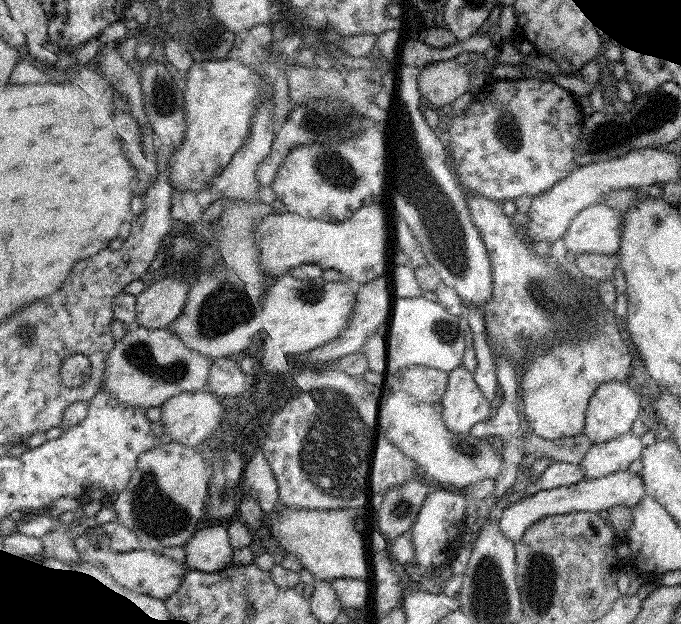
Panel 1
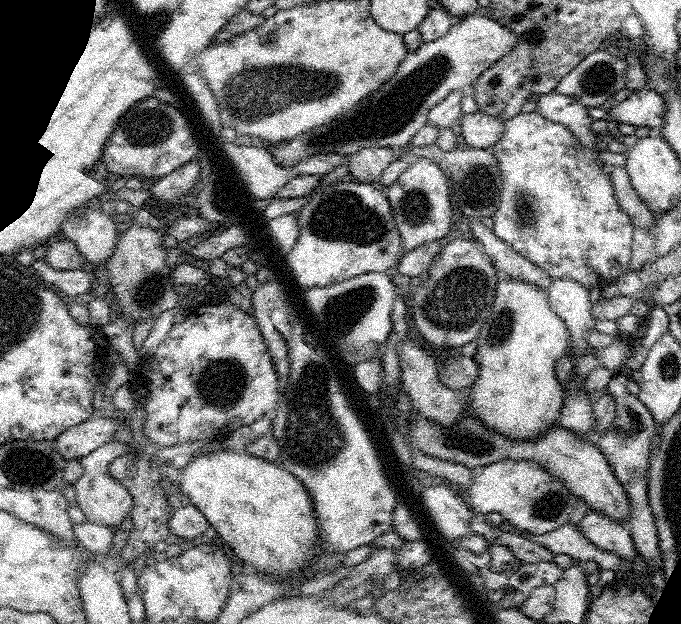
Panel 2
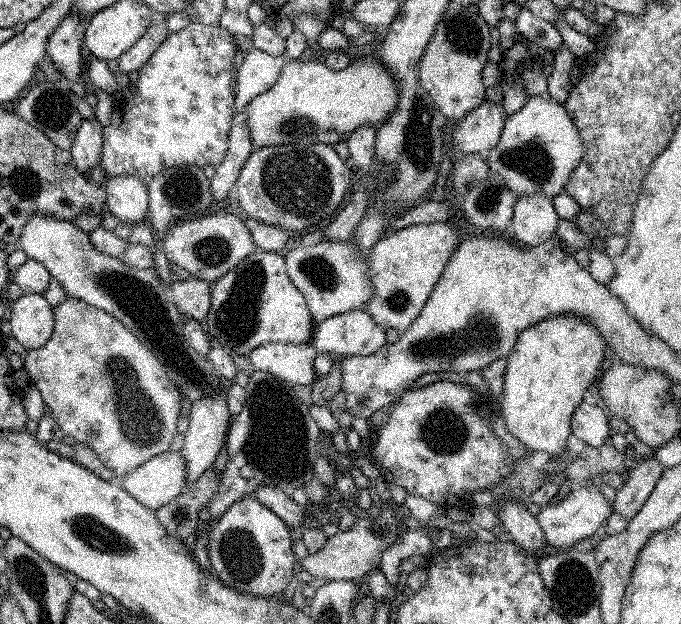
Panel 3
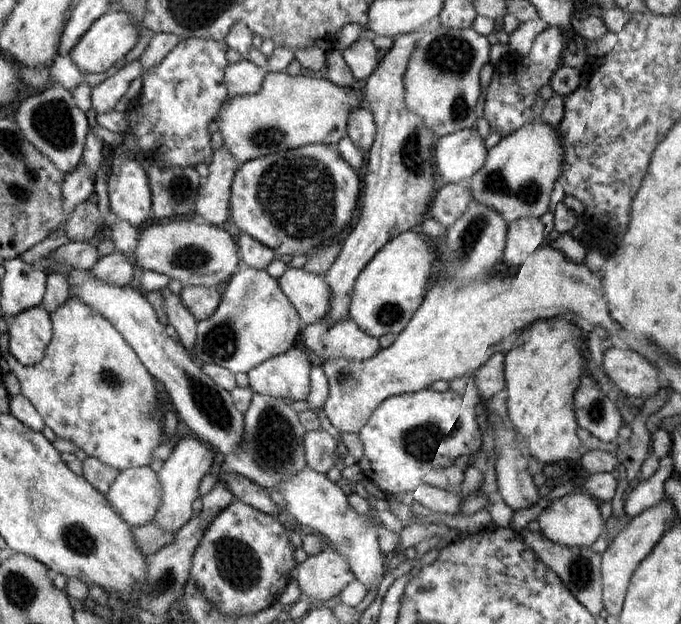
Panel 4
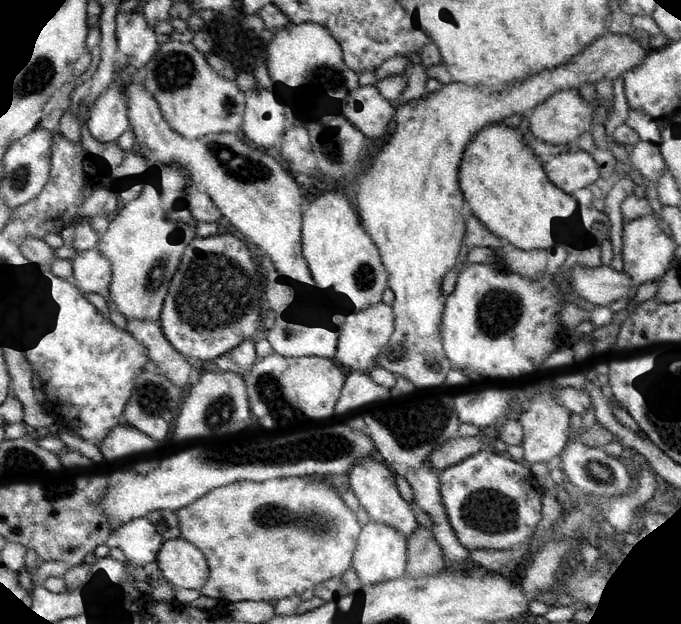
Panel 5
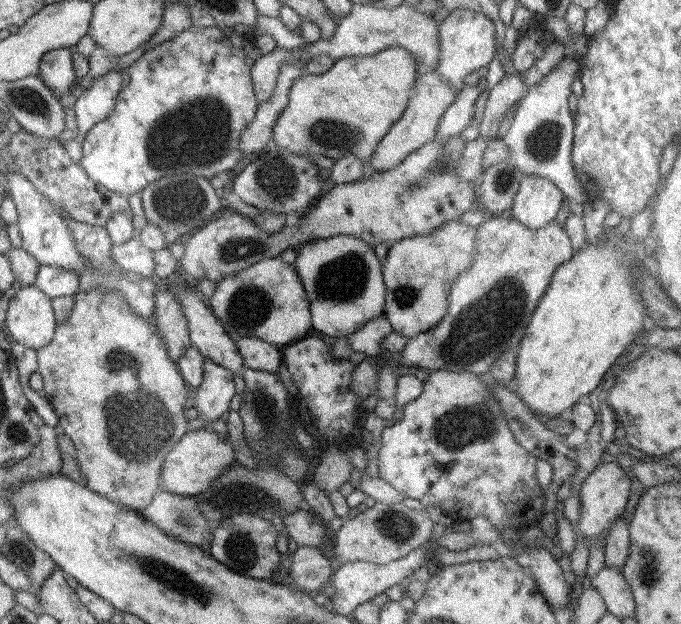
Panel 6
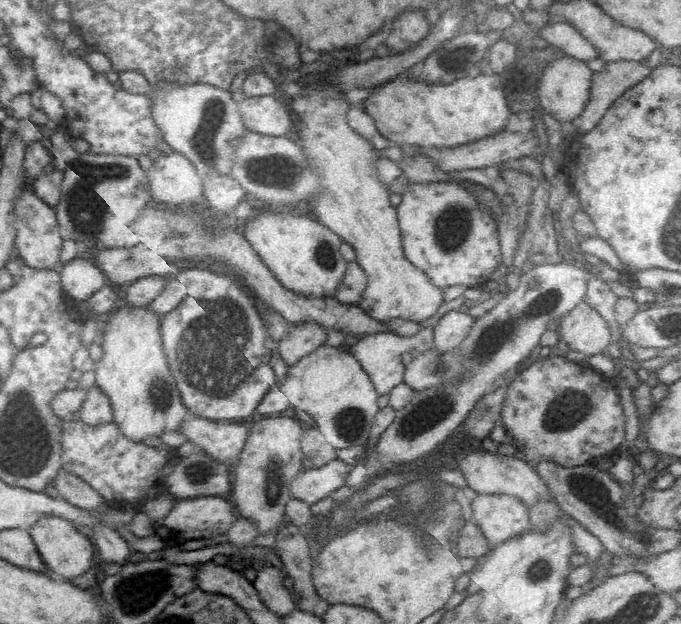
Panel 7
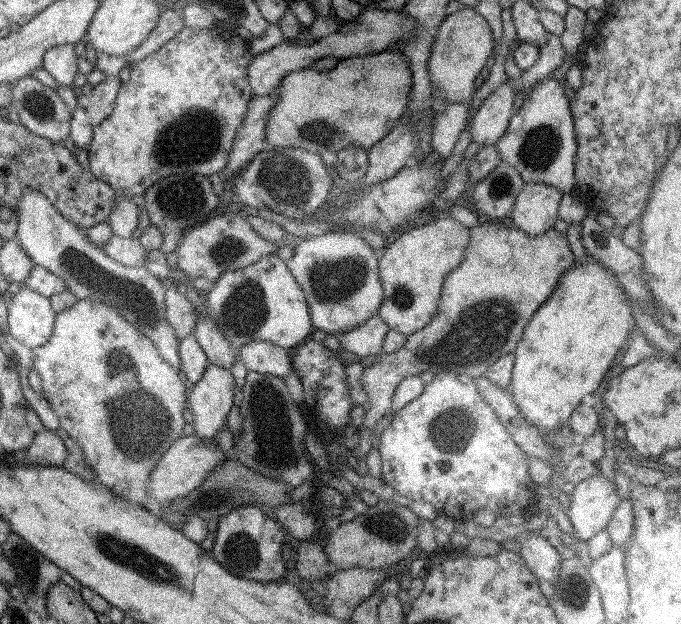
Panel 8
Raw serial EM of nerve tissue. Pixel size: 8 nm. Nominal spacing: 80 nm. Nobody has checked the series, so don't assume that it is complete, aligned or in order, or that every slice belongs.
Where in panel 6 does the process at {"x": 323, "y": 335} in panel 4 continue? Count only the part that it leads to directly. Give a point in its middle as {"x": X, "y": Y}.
{"x": 367, "y": 341}

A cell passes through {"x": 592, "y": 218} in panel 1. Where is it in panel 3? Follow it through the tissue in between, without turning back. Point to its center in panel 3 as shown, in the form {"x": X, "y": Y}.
{"x": 163, "y": 479}

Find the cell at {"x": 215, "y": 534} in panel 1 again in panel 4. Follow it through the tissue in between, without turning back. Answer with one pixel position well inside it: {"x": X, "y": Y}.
{"x": 362, "y": 58}

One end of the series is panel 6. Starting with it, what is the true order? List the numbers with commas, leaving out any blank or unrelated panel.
6, 8, 2, 3, 5, 4, 7, 1

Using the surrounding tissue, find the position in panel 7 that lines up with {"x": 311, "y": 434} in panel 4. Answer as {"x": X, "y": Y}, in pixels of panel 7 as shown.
{"x": 442, "y": 333}

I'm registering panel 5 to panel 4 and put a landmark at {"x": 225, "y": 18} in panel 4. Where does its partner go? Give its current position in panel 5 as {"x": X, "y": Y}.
{"x": 25, "y": 257}

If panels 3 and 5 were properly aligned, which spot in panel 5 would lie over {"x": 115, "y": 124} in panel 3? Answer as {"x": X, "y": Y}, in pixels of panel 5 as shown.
{"x": 66, "y": 426}

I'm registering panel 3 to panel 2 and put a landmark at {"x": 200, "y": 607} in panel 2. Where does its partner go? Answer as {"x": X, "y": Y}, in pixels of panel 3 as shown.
{"x": 664, "y": 388}

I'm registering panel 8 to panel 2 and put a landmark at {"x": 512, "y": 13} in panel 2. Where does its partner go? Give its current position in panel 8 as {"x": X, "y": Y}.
{"x": 6, "y": 209}

